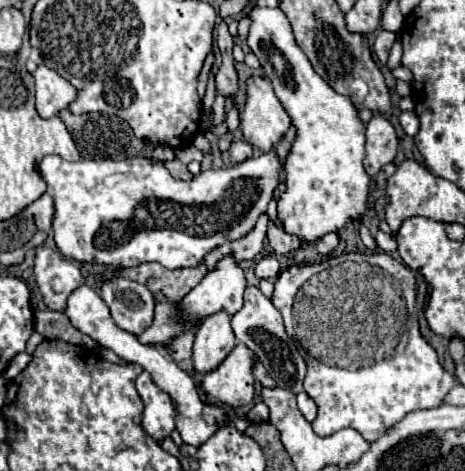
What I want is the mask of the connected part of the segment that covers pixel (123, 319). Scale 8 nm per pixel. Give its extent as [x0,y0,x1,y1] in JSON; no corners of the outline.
[100,278,156,334]

